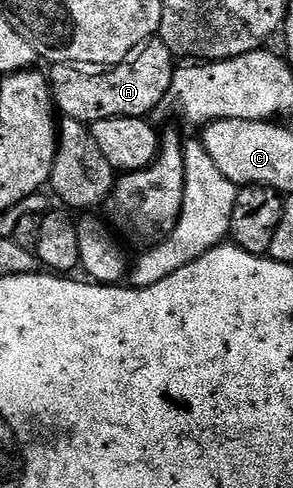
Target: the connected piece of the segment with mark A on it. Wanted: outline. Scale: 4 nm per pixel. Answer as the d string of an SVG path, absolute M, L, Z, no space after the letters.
M159 40L150 41L119 66L106 69L104 72L86 72L76 66L50 65L47 70L49 91L53 94L53 105L66 118L74 118L86 124L92 124L108 118L145 118L157 106L162 105L171 88L175 71L175 55Z

